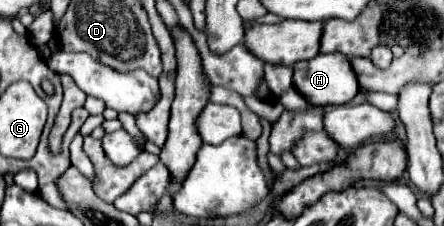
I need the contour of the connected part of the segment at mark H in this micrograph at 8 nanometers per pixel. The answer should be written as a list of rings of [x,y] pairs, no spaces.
[[[340,52],[318,54],[316,58],[308,62],[296,62],[294,64],[294,86],[310,104],[318,104],[318,106],[346,104],[360,92],[360,84],[356,80],[356,72],[350,64],[350,58],[346,58]]]

